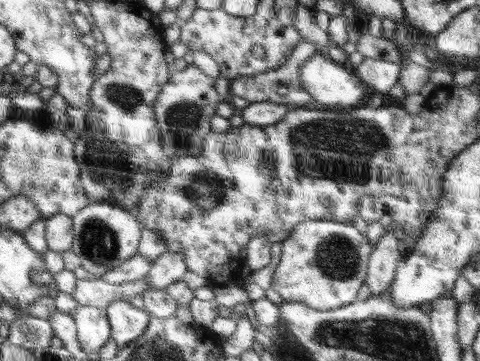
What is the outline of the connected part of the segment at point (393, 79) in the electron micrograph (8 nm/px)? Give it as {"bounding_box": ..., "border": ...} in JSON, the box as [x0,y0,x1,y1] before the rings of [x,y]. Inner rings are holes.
{"bounding_box":[354,57,400,93],"border":[[[364,57],[354,73],[363,83],[367,83],[373,92],[386,93],[395,86],[400,75],[400,63]]]}

